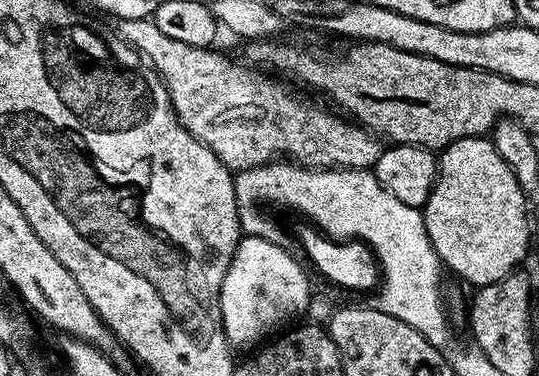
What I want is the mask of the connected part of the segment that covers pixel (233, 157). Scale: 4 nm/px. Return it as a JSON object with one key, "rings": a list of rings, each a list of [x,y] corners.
{"rings":[[[152,18],[123,19],[120,20],[119,27],[122,37],[126,39],[124,42],[134,47],[147,60],[149,66],[161,74],[161,80],[165,82],[165,88],[173,102],[177,120],[196,139],[203,141],[203,145],[210,147],[230,171],[236,173],[252,167],[263,167],[278,157],[310,169],[351,171],[371,169],[379,161],[383,143],[378,136],[360,123],[342,117],[336,110],[328,106],[320,107],[313,99],[304,99],[300,95],[302,92],[294,89],[288,82],[244,62],[236,63],[213,47],[192,47],[184,41],[174,41],[167,37],[167,33],[160,31],[159,25],[155,25]]]}

